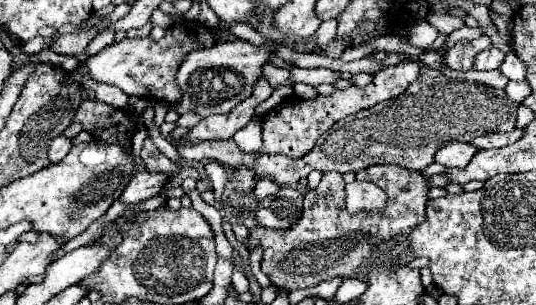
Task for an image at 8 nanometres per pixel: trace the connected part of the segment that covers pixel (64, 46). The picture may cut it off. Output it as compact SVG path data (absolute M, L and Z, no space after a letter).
M90 29L90 31L80 31L80 33L70 33L70 35L60 35L54 43L52 43L52 51L56 51L56 53L64 53L64 55L76 55L80 61L84 61L86 59L86 55L84 55L84 49L86 49L86 45L94 39L94 31Z

